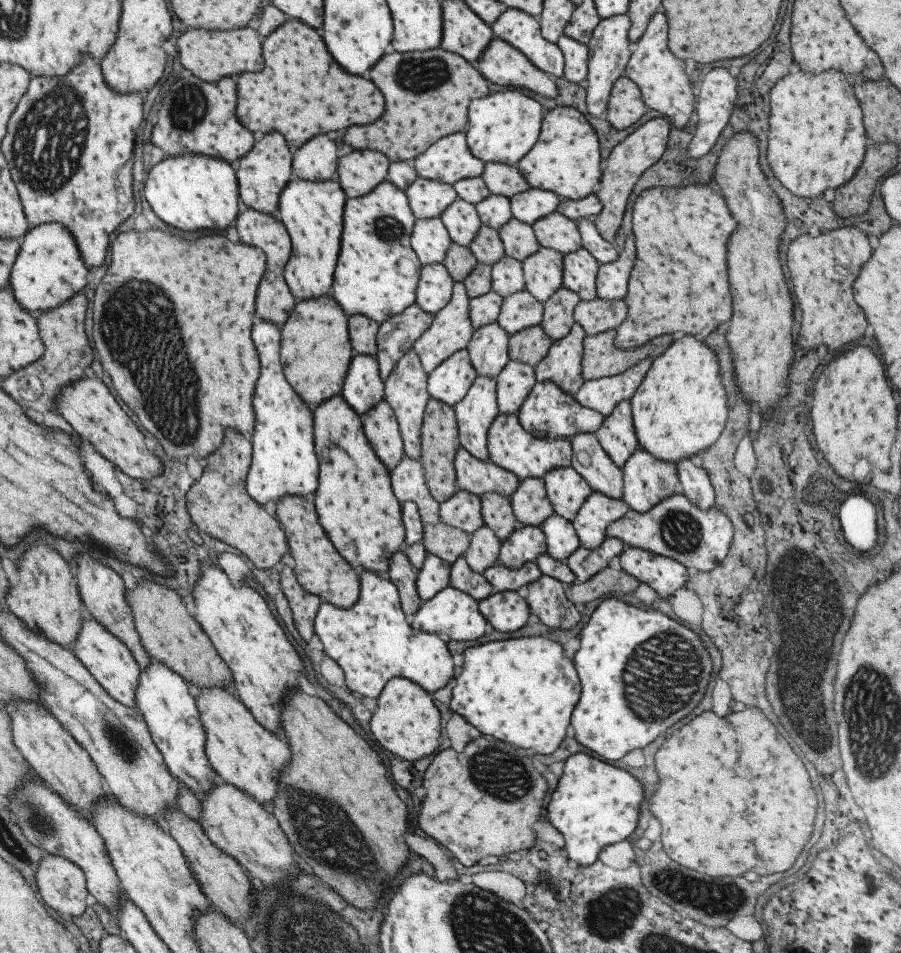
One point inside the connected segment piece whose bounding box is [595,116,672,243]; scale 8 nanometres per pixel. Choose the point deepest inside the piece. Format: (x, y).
(628, 160)

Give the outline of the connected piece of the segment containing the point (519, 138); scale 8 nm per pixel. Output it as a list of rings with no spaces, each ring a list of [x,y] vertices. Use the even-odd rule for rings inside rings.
[[[500,90],[474,99],[469,104],[468,126],[465,130],[468,148],[482,162],[516,165],[538,142],[544,110],[534,98],[522,90]]]

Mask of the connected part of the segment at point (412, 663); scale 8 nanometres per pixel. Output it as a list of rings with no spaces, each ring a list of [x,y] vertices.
[[[364,570],[359,579],[361,591],[356,604],[341,609],[323,601],[314,623],[325,653],[343,668],[348,688],[362,698],[377,699],[394,677],[409,678],[429,693],[453,683],[454,661],[447,640],[436,633],[414,630],[406,622],[399,590],[388,577]]]

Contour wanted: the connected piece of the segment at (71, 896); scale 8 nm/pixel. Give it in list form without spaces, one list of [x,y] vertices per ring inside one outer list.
[[[44,853],[35,872],[36,886],[44,902],[70,918],[80,916],[91,902],[85,874],[60,855]]]

